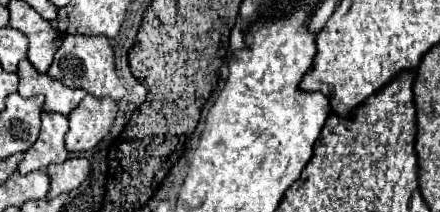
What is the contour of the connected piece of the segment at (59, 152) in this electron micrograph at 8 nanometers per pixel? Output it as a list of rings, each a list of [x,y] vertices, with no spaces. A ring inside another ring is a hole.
[[[55,112],[41,114],[41,134],[37,142],[25,152],[23,162],[19,164],[19,174],[29,174],[35,170],[43,170],[49,164],[61,164],[69,158],[63,136],[69,130],[67,116]]]

